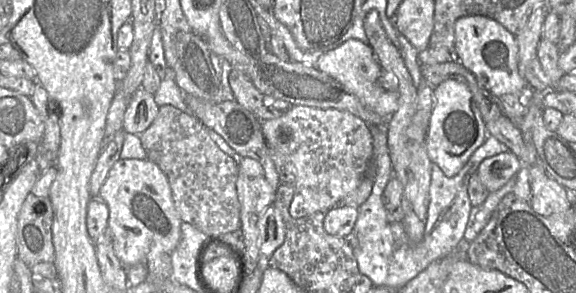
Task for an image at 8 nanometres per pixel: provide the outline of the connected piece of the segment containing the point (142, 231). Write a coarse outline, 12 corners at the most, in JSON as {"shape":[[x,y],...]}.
{"shape":[[119,159],[98,196],[125,266],[170,254],[183,221],[167,175]]}

